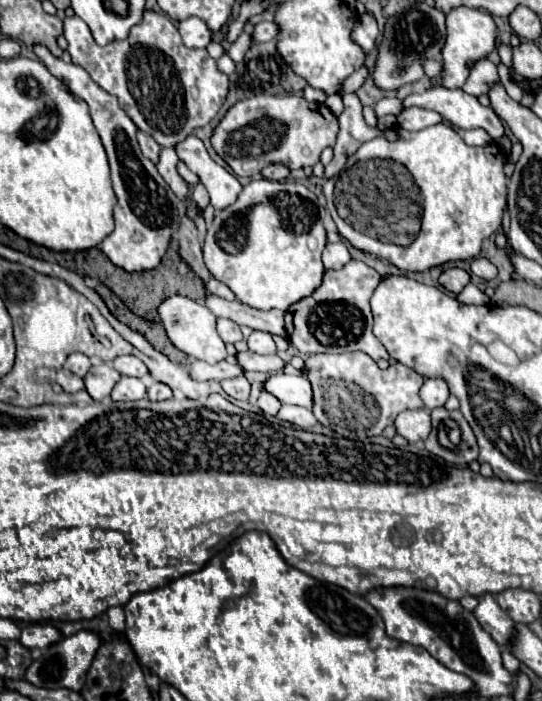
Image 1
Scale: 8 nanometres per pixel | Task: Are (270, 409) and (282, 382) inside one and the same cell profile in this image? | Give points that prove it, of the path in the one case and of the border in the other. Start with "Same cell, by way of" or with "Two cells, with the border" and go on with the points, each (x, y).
Two cells, with the border (262, 390), (268, 391), (269, 393), (271, 393), (271, 395), (277, 397), (277, 399), (279, 399), (279, 401), (281, 401), (282, 404)

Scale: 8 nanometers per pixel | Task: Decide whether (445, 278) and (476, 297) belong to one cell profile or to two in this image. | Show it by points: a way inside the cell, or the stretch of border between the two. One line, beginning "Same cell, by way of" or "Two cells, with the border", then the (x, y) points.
Two cells, with the border (456, 296), (458, 296), (463, 291), (465, 286), (468, 285), (471, 281)

